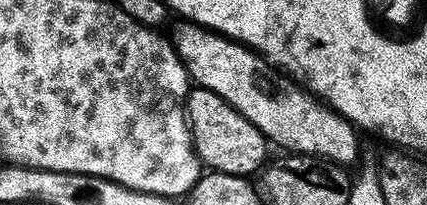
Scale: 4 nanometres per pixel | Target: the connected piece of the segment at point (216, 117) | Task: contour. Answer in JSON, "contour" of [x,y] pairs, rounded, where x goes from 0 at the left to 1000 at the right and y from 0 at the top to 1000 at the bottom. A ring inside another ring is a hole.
{"contour":[[[454,415],[433,473],[433,580],[443,595],[443,634],[452,654],[452,717],[492,834],[583,868],[623,805],[635,712],[621,654],[607,644],[607,624],[597,624],[597,605],[588,605],[588,585],[578,585],[578,566],[555,541],[529,478],[513,473],[485,429]]]}

